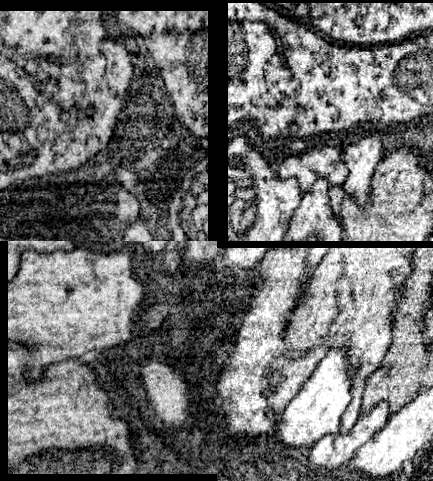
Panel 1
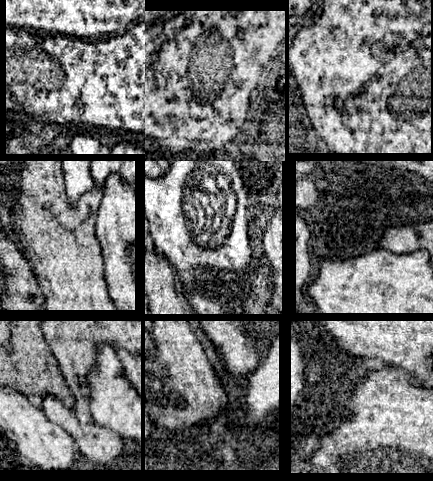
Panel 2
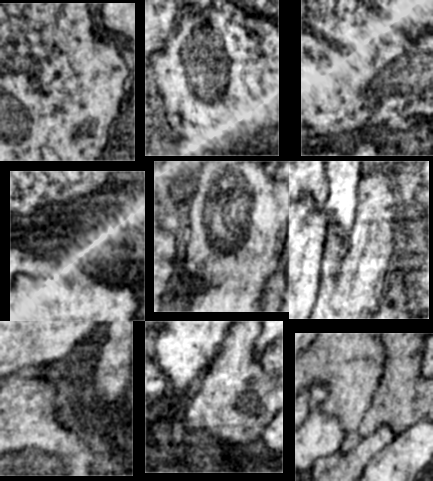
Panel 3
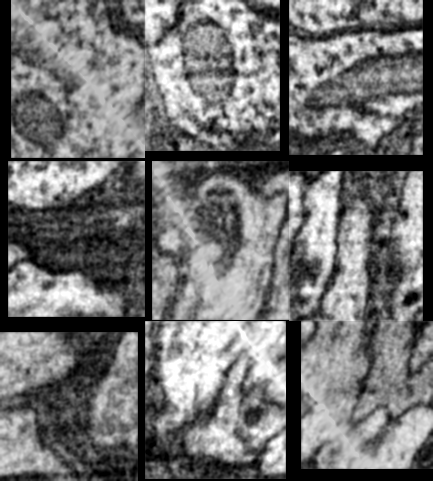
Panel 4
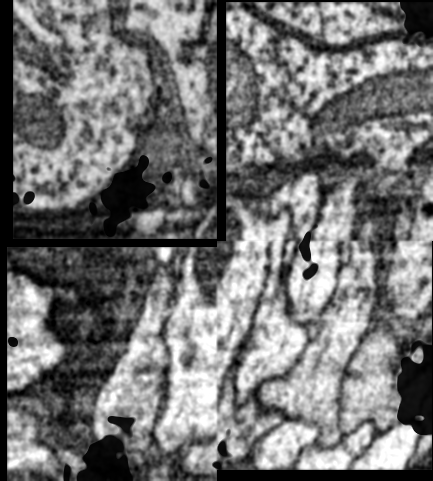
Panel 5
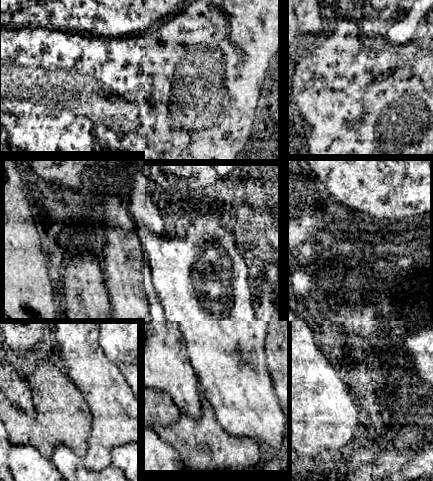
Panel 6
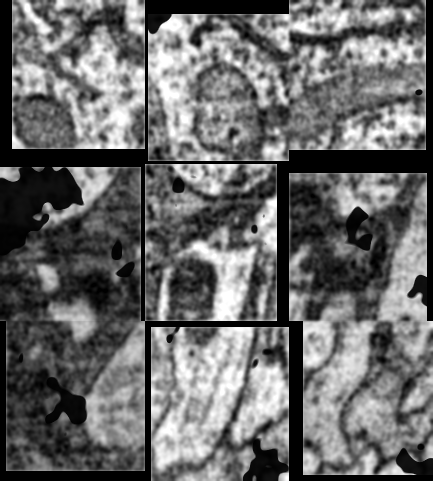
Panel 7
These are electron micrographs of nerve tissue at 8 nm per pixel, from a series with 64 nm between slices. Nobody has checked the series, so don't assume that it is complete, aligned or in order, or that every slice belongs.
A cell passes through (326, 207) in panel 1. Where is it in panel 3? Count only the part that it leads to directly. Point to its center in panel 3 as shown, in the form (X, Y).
(301, 236)

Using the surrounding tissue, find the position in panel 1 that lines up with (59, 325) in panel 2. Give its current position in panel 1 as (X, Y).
(369, 343)

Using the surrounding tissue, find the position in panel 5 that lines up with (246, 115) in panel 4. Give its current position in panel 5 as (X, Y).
(267, 129)

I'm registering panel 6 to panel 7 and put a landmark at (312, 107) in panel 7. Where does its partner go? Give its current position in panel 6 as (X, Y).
(114, 108)

